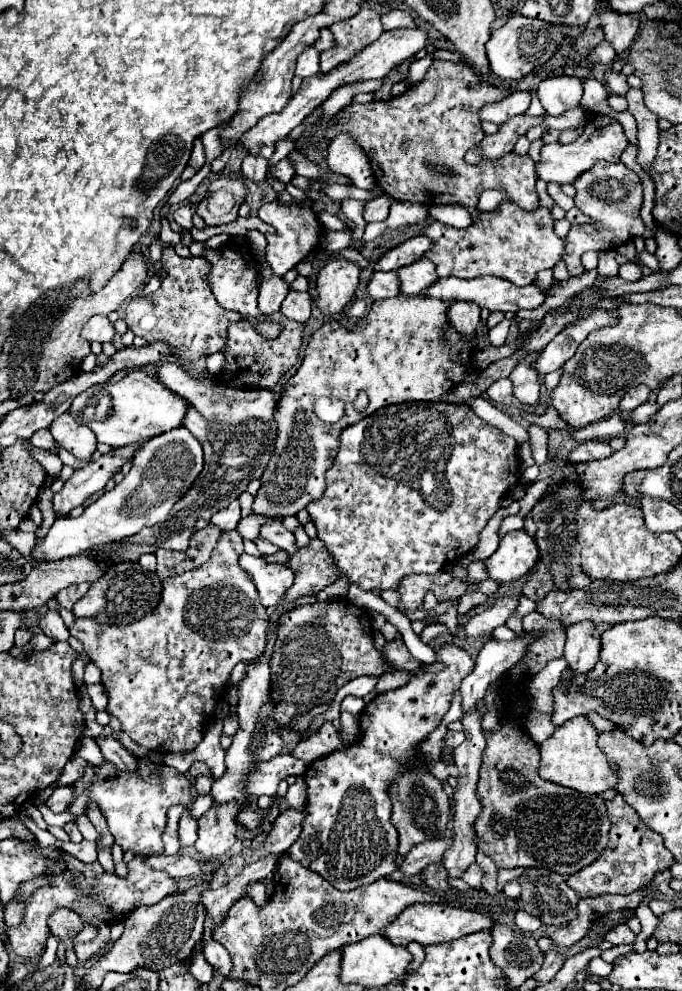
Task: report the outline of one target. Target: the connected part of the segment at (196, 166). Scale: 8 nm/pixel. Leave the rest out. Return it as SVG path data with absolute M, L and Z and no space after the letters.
M195 139L191 159L189 159L189 163L187 163L187 167L185 167L183 175L181 175L181 179L183 179L183 181L191 179L191 177L193 177L193 175L203 167L203 165L205 165L205 151L203 151L203 143L201 143L201 139Z

